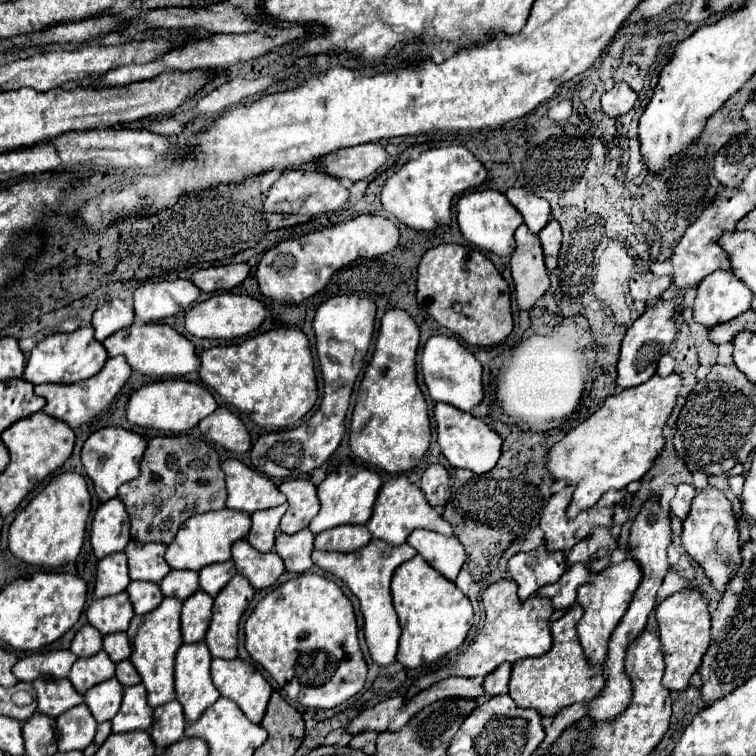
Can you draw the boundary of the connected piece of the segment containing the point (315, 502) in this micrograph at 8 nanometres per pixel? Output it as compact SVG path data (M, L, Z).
M293 479L293 481L283 481L279 485L279 491L285 493L289 503L289 509L281 519L279 529L283 533L293 535L309 527L311 519L319 513L319 499L317 499L315 485L303 479Z

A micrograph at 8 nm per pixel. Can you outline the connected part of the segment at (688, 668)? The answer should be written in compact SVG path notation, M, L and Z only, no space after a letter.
M681 589L657 605L655 619L661 637L661 649L665 655L663 685L671 691L683 691L689 685L691 675L699 669L711 641L711 615L707 611L707 601L695 589Z

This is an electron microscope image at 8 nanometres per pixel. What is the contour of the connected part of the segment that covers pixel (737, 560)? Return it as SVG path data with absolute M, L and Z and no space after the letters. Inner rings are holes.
M709 489L709 491L701 491L693 499L691 513L683 521L681 543L683 543L685 551L703 567L711 585L719 593L725 593L727 581L731 581L731 577L739 571L739 565L743 563L739 531L737 531L737 517L735 517L735 511L733 511L729 499L725 497L725 493L721 493L717 489Z

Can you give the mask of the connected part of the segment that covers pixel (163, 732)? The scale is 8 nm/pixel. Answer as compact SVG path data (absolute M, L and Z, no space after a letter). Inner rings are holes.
M171 701L155 709L151 737L157 747L169 747L183 737L185 717L179 701Z

